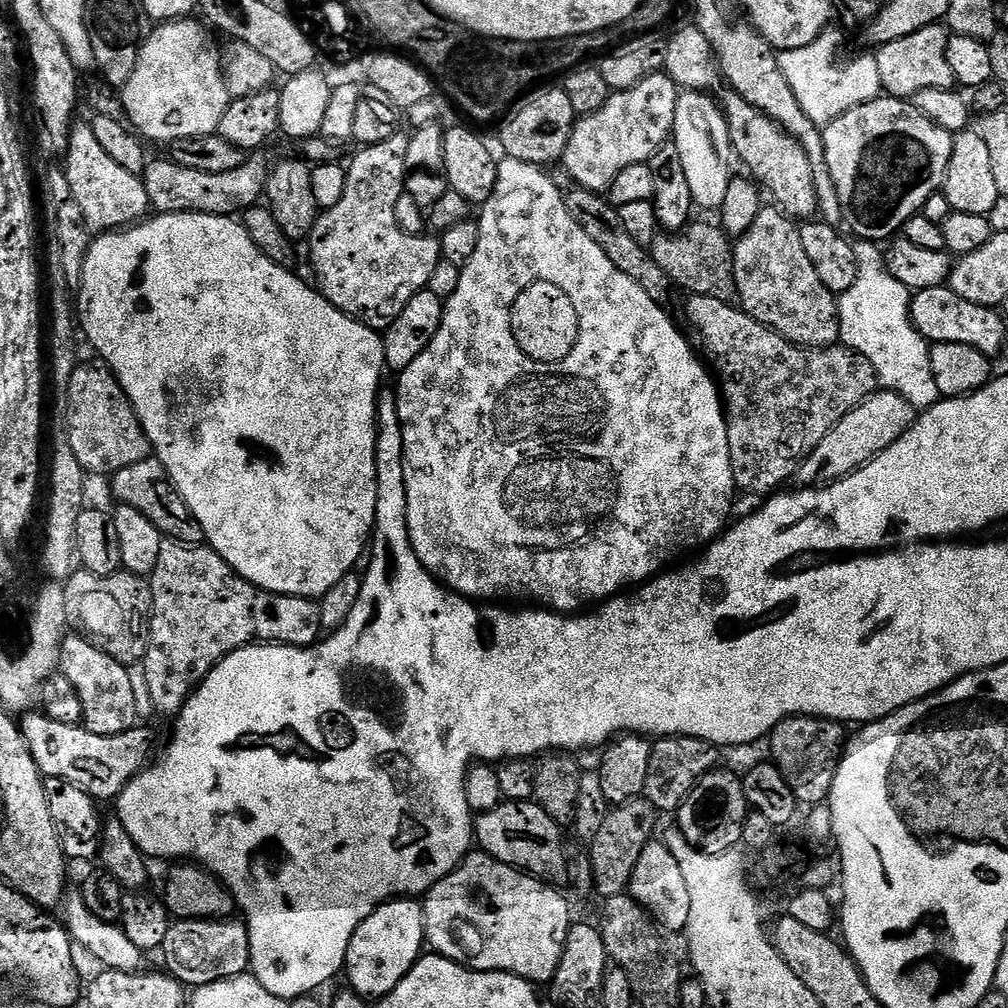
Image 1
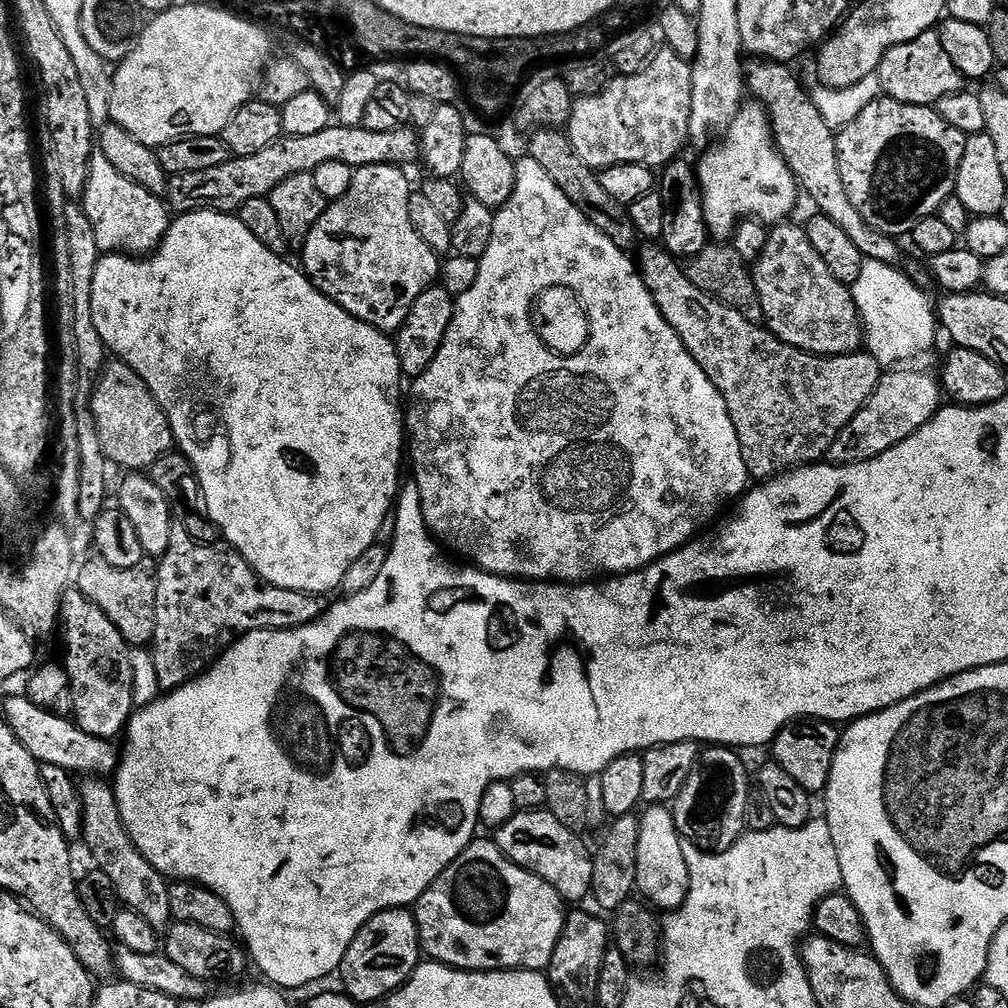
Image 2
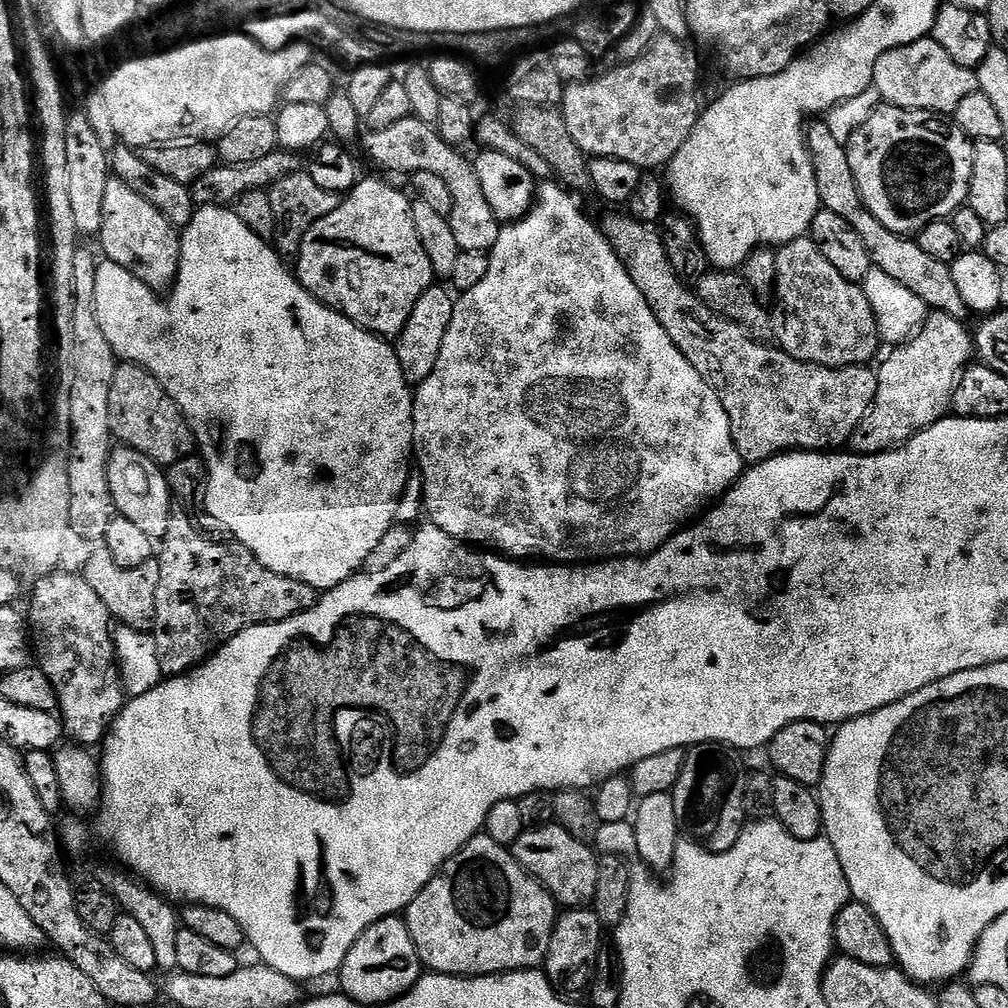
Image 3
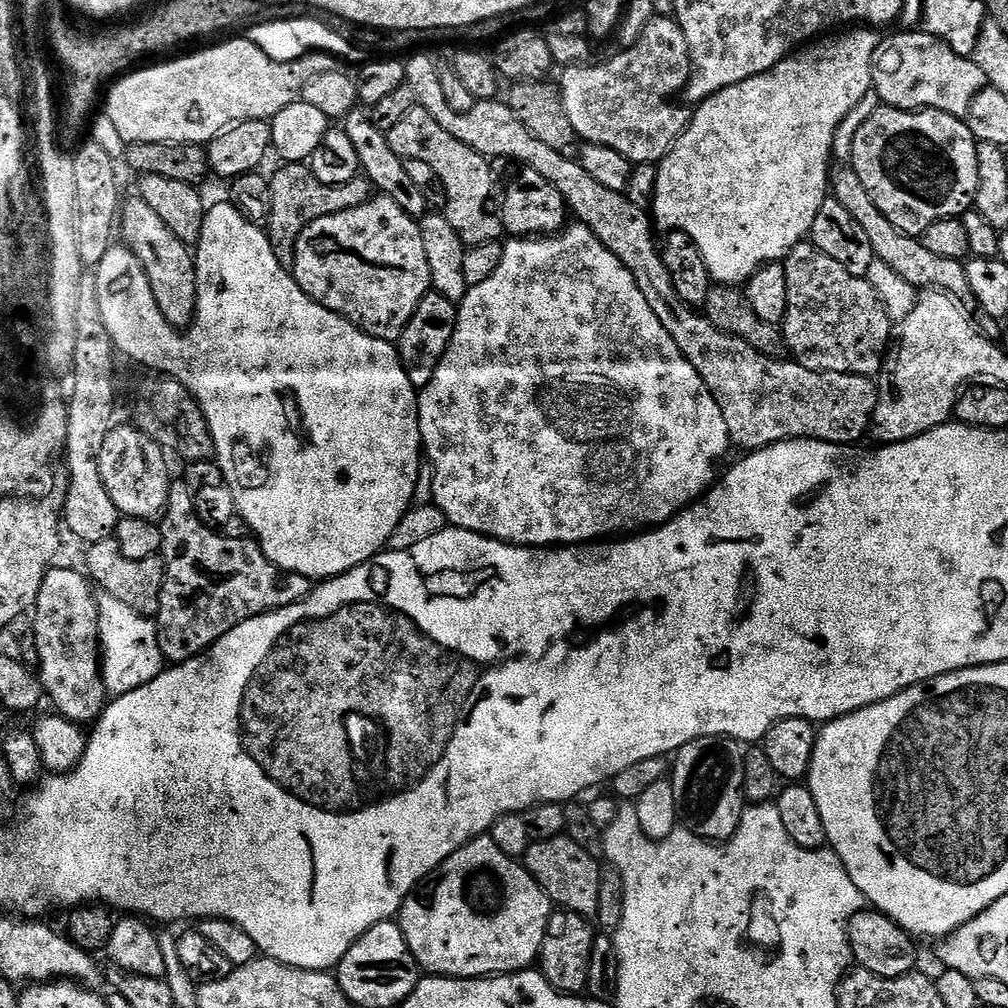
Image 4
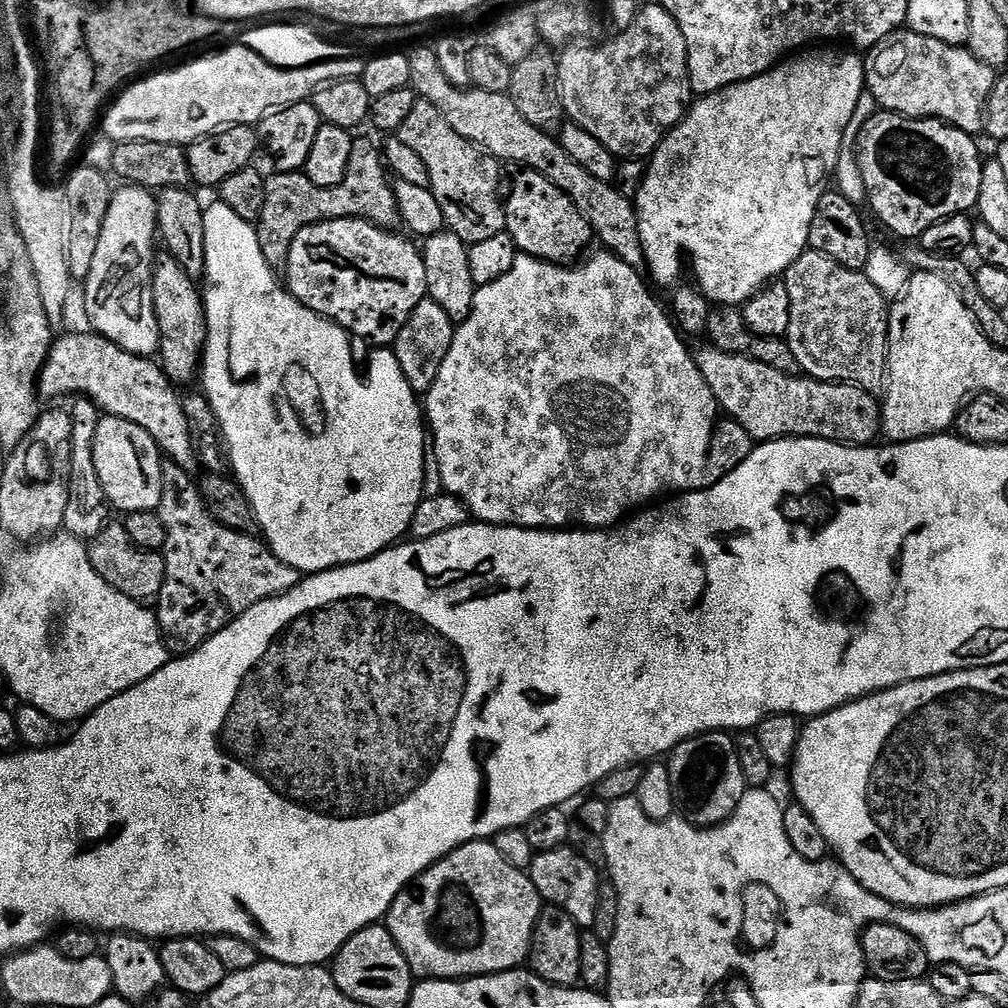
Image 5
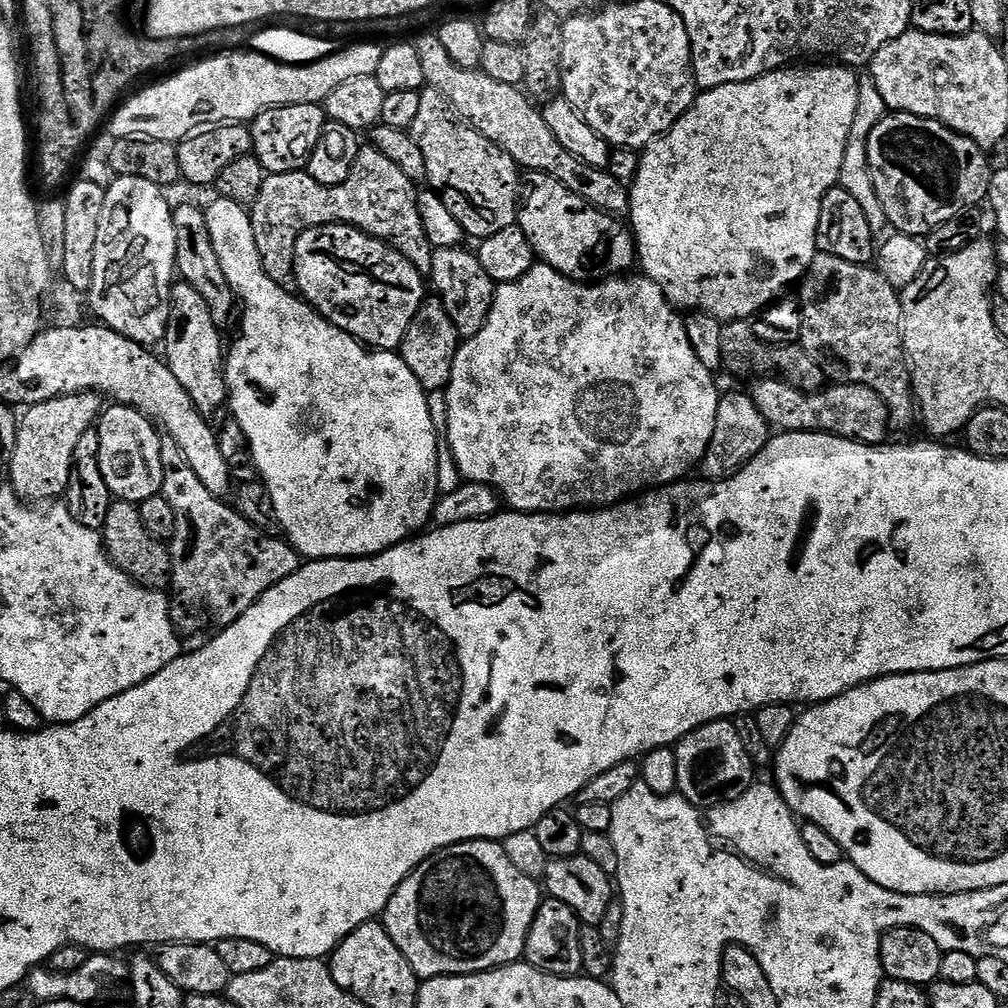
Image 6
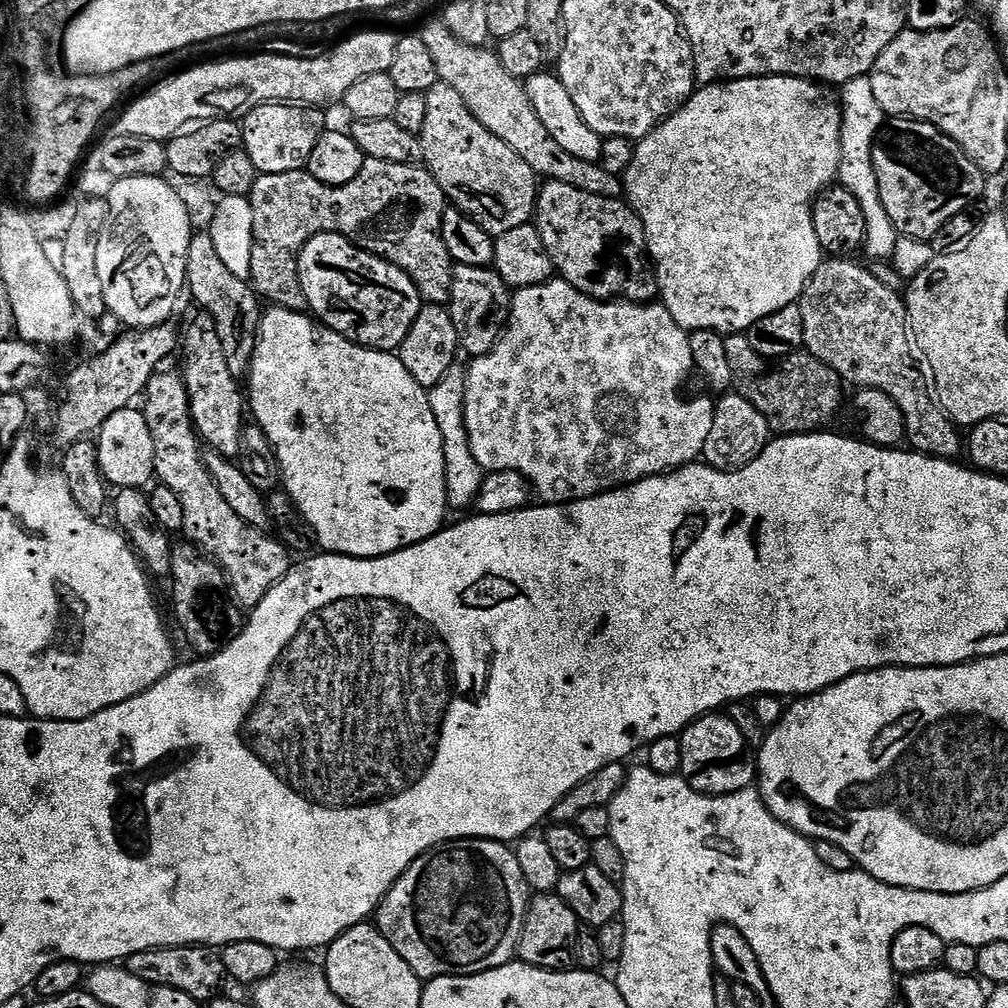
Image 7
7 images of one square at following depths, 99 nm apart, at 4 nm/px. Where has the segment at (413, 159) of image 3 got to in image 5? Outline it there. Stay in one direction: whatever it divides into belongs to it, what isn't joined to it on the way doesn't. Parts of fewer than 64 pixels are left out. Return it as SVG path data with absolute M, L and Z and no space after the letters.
M417 99L414 110L406 118L406 122L402 122L398 138L406 142L410 150L417 152L422 162L426 162L426 170L430 170L430 189L442 208L445 225L461 239L462 243L471 246L478 242L486 242L486 238L494 238L494 234L505 231L502 188L500 192L501 161L485 152L483 148L479 148L474 142L462 138L462 134L458 134L458 130L454 130L454 126L446 122L438 106L434 106L428 100Z

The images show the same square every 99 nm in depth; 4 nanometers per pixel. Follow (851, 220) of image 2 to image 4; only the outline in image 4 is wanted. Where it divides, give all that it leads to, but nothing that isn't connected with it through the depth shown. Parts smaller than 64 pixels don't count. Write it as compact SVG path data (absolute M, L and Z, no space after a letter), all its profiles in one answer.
M851 166L836 167L833 167L830 172L831 195L838 202L842 202L843 208L860 223L862 231L870 237L870 246L874 246L876 258L886 262L886 266L890 266L890 270L895 270L900 277L906 278L906 282L910 282L910 286L914 289L948 293L952 297L952 301L962 309L965 316L974 317L977 330L987 340L999 341L1001 339L1001 321L980 311L980 303L976 301L968 285L968 279L964 273L964 264L958 260L942 258L931 250L926 250L926 246L922 246L915 236L901 234L874 206L870 194L866 194L866 186L862 186L856 171Z

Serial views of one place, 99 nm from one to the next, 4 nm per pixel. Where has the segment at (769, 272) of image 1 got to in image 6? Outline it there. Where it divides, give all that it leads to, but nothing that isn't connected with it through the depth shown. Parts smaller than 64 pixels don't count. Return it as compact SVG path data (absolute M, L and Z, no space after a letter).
M817 254L812 260L812 265L809 266L808 271L804 273L802 279L799 281L798 299L800 301L800 313L802 314L802 330L800 331L800 338L798 341L799 347L804 349L804 353L816 365L820 367L821 373L825 377L828 376L829 381L836 384L857 384L858 386L866 386L870 390L874 390L874 394L878 394L882 398L882 402L886 402L888 407L888 419L891 427L896 428L900 432L904 432L912 424L912 419L915 421L918 416L918 409L916 401L912 394L912 378L910 369L906 363L904 355L904 339L900 333L900 292L894 286L890 286L890 282L886 282L886 278L882 278L882 274L877 272L875 267L866 264L855 264L854 262L846 262L846 258L834 258L833 256L826 256Z

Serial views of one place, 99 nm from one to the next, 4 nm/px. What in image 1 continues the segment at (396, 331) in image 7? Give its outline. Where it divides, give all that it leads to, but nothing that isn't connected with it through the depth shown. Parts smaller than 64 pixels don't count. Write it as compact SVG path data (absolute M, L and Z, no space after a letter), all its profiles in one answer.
M397 134L386 138L386 142L369 144L359 149L360 153L347 165L346 191L338 206L326 208L316 217L312 234L306 241L312 255L312 268L316 271L315 283L321 296L342 310L351 320L357 320L377 330L386 330L406 310L406 302L414 294L425 291L430 282L430 274L442 263L440 242L435 235L412 235L399 228L395 218L398 198L405 193L406 150L408 136Z

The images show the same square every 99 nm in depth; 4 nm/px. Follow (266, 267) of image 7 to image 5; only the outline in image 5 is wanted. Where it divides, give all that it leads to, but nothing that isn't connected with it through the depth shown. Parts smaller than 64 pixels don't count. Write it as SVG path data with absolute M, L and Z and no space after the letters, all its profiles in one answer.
M353 139L350 166L346 178L338 186L314 186L303 171L281 172L265 179L266 206L258 221L259 244L266 262L274 270L288 267L290 246L306 226L322 220L368 220L378 228L395 229L401 223L399 204L395 198L389 169L382 159L382 148L372 140Z

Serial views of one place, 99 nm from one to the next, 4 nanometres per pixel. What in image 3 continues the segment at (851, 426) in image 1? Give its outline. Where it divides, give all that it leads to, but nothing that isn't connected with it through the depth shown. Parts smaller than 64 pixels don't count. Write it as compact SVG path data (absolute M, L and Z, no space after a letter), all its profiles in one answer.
M932 312L920 325L920 331L911 340L893 347L884 361L879 361L880 368L875 369L878 378L878 394L867 416L854 430L847 447L858 456L873 456L886 452L890 448L905 444L916 432L930 427L934 422L949 415L952 403L952 391L961 372L968 367L974 356L974 340L964 329L965 325L949 312Z

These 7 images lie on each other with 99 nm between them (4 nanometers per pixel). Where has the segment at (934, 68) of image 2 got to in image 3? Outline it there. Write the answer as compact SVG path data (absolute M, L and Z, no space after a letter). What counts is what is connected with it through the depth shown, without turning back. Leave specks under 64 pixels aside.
M931 38L903 44L882 54L874 66L872 83L880 91L880 99L885 105L937 114L956 113L958 105L969 94L978 91L975 71L958 66L958 62L954 62L954 58L950 58L950 54Z

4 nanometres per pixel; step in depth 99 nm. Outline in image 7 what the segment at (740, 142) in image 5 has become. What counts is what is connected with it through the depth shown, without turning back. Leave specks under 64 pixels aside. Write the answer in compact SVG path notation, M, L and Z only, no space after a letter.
M751 76L745 80L726 80L697 87L678 111L636 144L634 162L630 162L622 177L624 196L644 224L644 237L650 249L656 281L660 283L659 299L664 308L670 310L670 318L674 318L674 322L678 322L685 332L691 334L698 330L710 330L721 334L744 334L751 324L758 322L758 318L766 318L799 301L808 279L822 262L812 204L840 175L841 138L842 105L831 87L793 76Z

